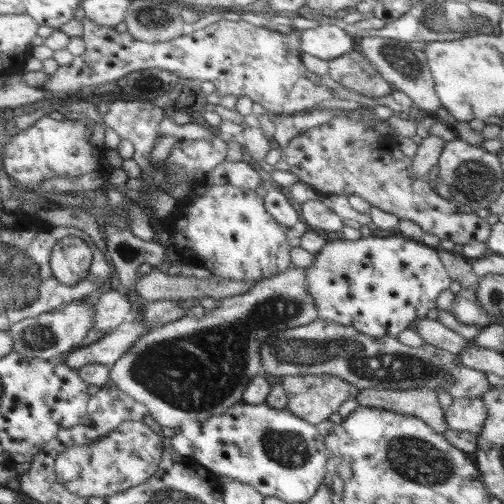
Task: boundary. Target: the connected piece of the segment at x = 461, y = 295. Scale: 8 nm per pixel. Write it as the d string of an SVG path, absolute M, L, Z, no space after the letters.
M465 289L460 290L455 295L452 310L449 312L454 315L454 318L460 324L466 324L466 326L488 327L490 324L498 321L498 318L492 317L492 315L481 309L481 304L474 292Z

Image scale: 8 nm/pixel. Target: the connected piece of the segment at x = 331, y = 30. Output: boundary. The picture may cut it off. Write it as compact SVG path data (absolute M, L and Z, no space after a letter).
M320 24L318 27L302 30L300 36L303 52L322 60L329 61L357 49L356 39L348 36L336 24Z

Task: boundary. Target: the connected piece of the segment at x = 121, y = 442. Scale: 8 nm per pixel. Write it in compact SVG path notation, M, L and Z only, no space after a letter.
M127 420L92 444L74 445L58 456L57 482L83 497L107 497L147 483L164 462L166 443L145 422Z

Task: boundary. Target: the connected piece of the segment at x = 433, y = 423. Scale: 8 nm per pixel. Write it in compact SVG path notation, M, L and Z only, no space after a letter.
M428 388L414 390L359 389L356 400L365 407L383 408L392 412L416 416L440 434L449 429L444 419L444 409L440 407L437 393Z

